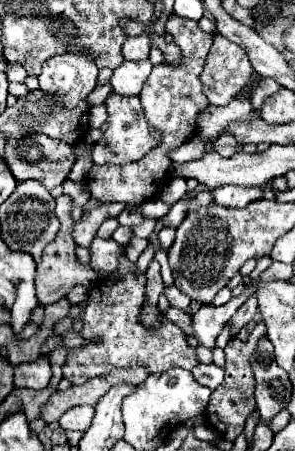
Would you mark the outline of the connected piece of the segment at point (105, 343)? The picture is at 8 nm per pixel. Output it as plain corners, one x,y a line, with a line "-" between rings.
122,257
120,267
116,269
122,275
122,281
98,281
90,291
90,303
82,315
84,329
82,335
90,341
82,349
68,351
66,365
62,369
64,377
72,385
82,385
92,377
100,377
110,373
112,369
132,369
138,365
148,365
152,373
160,375
170,367
194,369
198,365
196,351
188,347
186,335
172,321
164,319
160,329
146,329
140,325
138,315
146,301
144,297
144,277
134,275
136,265

